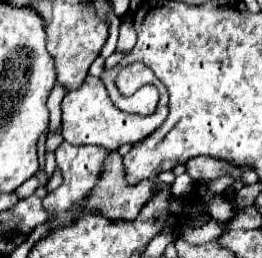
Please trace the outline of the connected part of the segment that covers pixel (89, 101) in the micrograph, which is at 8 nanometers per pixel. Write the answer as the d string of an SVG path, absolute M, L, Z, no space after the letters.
M87 75L85 83L83 83L81 87L77 87L77 89L69 91L69 93L65 95L65 99L63 99L63 137L65 137L65 141L69 141L71 145L103 145L103 147L109 149L109 151L117 151L123 143L131 143L131 145L133 145L133 143L145 139L149 133L153 133L155 129L159 129L159 127L163 125L163 121L165 121L165 117L167 117L167 113L169 113L169 107L167 107L167 89L165 89L165 85L159 81L159 85L155 85L155 87L159 87L159 91L161 91L161 101L159 101L157 111L155 111L151 117L129 115L129 113L119 111L119 109L109 101L107 89L105 89L105 85L103 85L97 77Z

